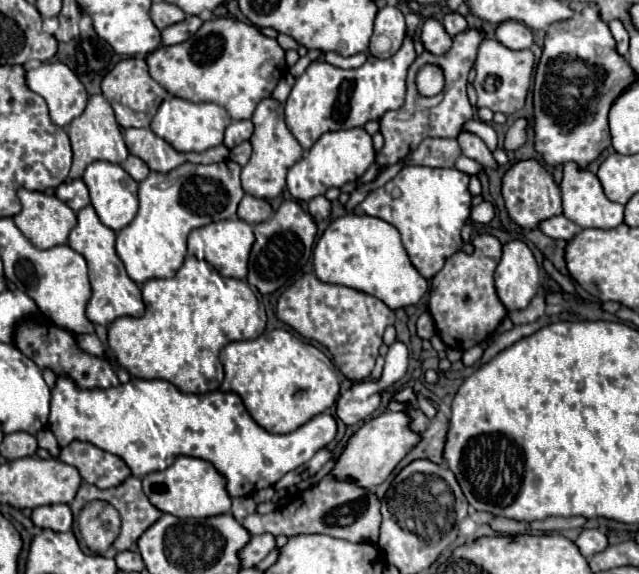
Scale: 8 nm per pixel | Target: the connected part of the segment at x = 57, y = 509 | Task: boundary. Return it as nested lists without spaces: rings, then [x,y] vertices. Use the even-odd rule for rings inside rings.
[[[65,503],[43,505],[43,507],[33,509],[31,521],[41,529],[51,529],[51,531],[63,533],[63,531],[71,531],[73,515],[71,515],[69,505],[65,505]]]

